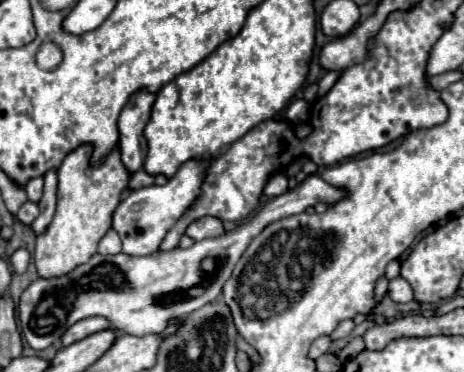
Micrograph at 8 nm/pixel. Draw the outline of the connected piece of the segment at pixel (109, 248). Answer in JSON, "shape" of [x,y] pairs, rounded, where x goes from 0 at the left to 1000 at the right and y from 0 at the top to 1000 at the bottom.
{"shape":[[[233,616],[233,626],[211,653],[211,680],[246,685],[246,680],[259,680],[259,675],[263,675],[263,653],[259,653],[254,626],[246,616]]]}

